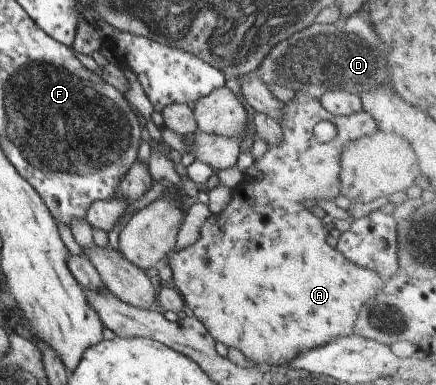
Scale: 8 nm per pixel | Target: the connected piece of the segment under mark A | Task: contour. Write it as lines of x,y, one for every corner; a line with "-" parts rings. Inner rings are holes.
293,91
296,95
295,101
289,104
282,104
282,118
277,121
279,124
279,132
281,136
277,139
277,144
268,146
265,154
254,162
255,170
262,174
261,178
250,177
247,180
241,180
231,192
231,200
224,210
216,215
210,214
200,226
200,235
197,240
191,242
183,250
173,252
170,256
169,267
171,270
171,286
175,287
184,305
191,310
191,314
195,317
205,328
206,332
211,335
214,341
221,342
227,348
236,348
245,356
250,364
257,365
277,365
279,367
285,366
294,359
299,353
323,346
337,337
352,334
352,326
354,320
358,317
363,303
374,296
384,286
385,279
379,277
377,274
367,268
359,268
357,265
351,264
335,247
331,247
325,243
324,238
328,232
324,230
320,218
316,218
315,214
309,212
311,206
318,199
333,200
339,194
339,159
341,149
346,142
353,139
373,134
378,130
375,119
365,111
353,113
348,117
336,117
330,112
327,112
313,97
309,97
300,91
-
317,122
331,122
336,128
336,135
328,142
321,143
313,136
313,126

